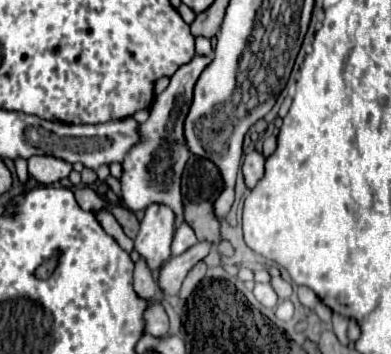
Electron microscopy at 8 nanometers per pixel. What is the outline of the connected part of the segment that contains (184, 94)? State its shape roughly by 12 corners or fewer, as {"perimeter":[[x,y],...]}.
{"perimeter":[[194,55],[154,97],[126,161],[130,211],[172,205],[182,221],[182,137],[192,89],[212,59]]}

